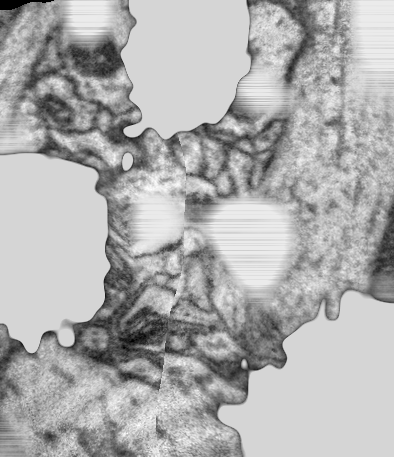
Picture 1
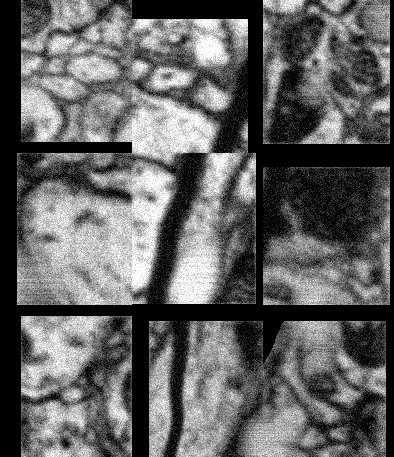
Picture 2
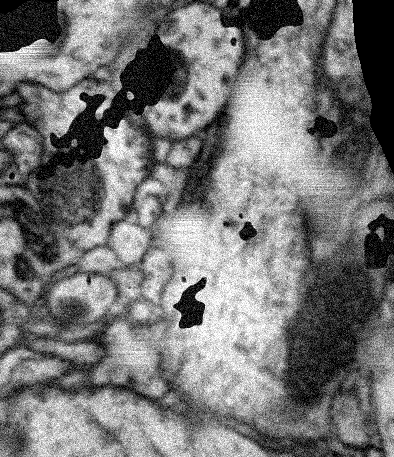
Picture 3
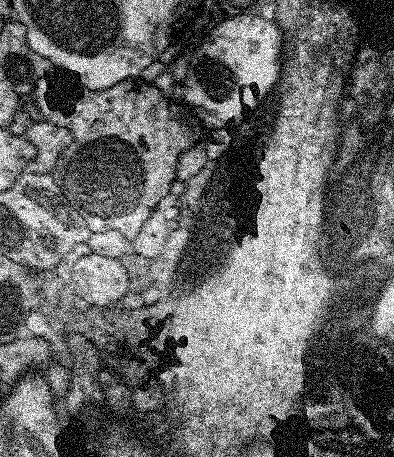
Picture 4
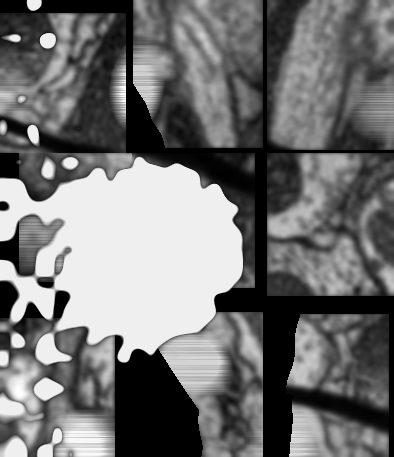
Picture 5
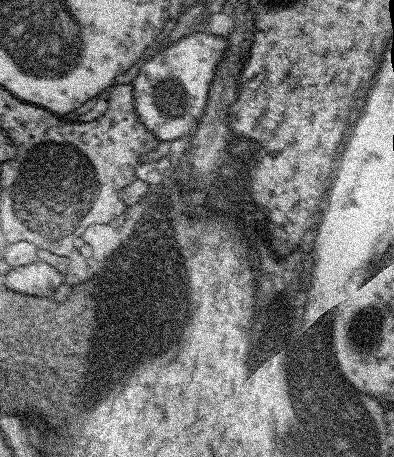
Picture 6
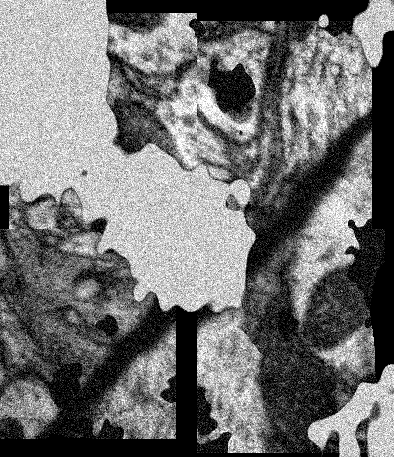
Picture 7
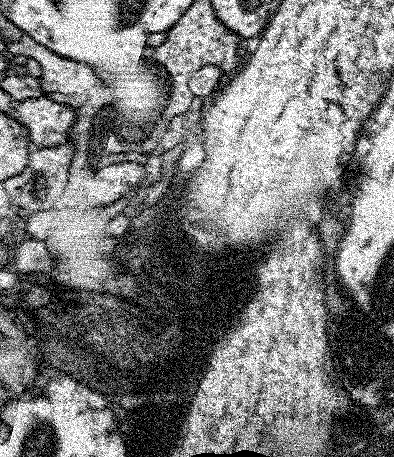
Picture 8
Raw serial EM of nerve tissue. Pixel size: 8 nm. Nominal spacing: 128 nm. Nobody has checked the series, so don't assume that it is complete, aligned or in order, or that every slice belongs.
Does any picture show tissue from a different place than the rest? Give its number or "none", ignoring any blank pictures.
none

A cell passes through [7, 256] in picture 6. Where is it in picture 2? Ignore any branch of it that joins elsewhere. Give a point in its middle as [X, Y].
[64, 88]

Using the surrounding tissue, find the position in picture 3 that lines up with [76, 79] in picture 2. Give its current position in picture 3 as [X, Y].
[129, 254]

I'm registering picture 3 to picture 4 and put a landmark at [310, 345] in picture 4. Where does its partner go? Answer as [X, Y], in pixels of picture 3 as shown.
[286, 373]

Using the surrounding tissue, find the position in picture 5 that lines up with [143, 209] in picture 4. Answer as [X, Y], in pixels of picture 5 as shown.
[46, 79]

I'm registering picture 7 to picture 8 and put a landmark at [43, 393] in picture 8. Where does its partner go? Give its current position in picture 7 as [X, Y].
[17, 409]

